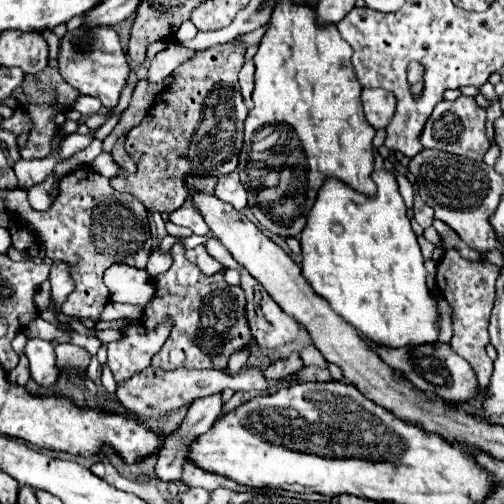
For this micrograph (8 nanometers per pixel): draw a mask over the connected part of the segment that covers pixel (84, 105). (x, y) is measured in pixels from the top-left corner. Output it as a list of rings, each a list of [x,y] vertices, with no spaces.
[[[79,96],[79,100],[75,100],[73,108],[75,108],[77,112],[81,112],[83,116],[89,116],[89,114],[99,112],[101,102],[99,102],[97,98],[93,98],[93,96]]]

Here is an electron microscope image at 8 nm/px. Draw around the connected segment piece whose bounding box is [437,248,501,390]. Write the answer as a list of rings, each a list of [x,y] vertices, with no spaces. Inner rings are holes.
[[[449,248],[437,264],[437,288],[443,298],[453,308],[453,338],[451,348],[465,358],[477,378],[479,390],[485,390],[493,372],[493,360],[485,354],[485,346],[489,344],[489,316],[495,306],[495,282],[499,278],[499,268],[487,260],[471,262],[465,260],[455,248]]]

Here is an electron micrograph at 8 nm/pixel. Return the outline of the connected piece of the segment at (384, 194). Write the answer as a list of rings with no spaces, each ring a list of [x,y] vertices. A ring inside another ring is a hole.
[[[373,170],[373,182],[377,184],[375,196],[363,196],[341,180],[327,178],[317,194],[313,208],[307,214],[307,224],[301,232],[303,262],[301,270],[311,288],[329,302],[329,306],[343,316],[355,330],[385,346],[419,346],[437,342],[435,320],[439,316],[437,304],[433,302],[425,276],[423,256],[417,244],[417,236],[407,218],[407,206],[399,194],[397,178],[389,170]]]

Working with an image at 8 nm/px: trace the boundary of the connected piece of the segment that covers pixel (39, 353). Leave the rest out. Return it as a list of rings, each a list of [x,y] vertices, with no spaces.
[[[31,338],[25,346],[25,356],[29,358],[31,378],[45,390],[53,390],[53,384],[59,376],[55,366],[55,352],[51,342],[41,338]]]

